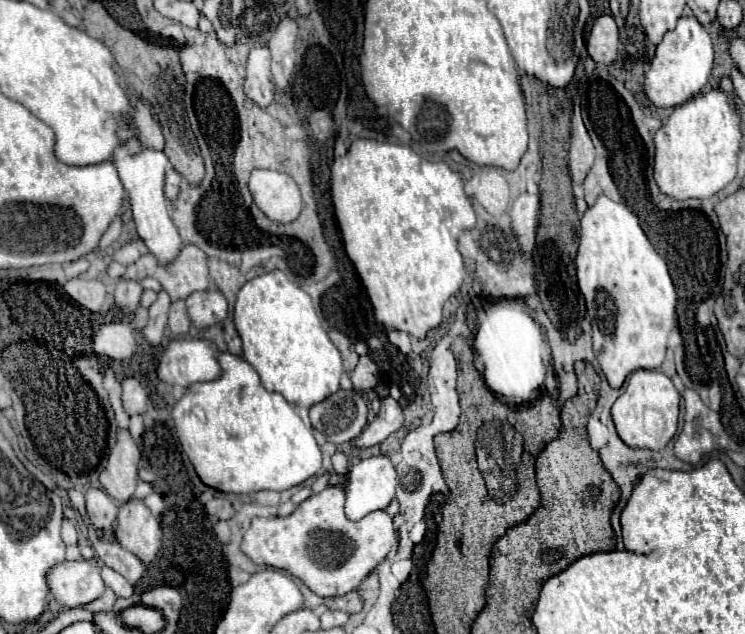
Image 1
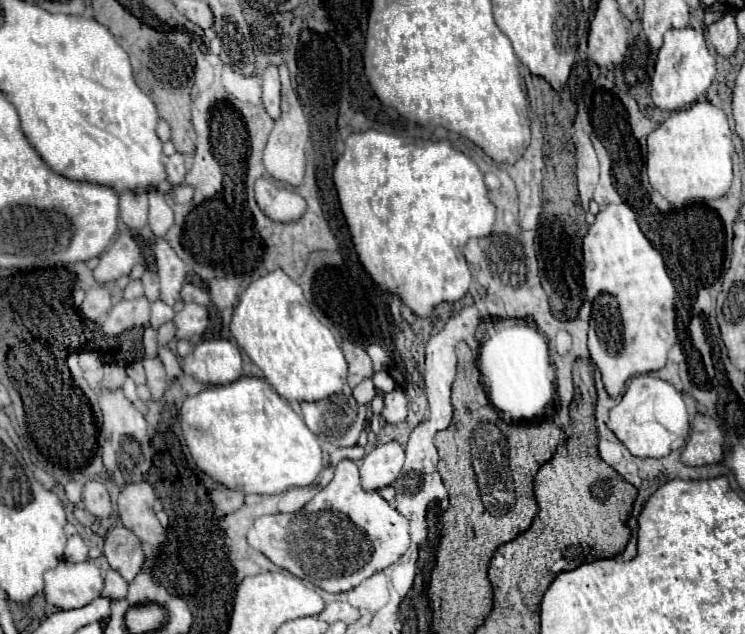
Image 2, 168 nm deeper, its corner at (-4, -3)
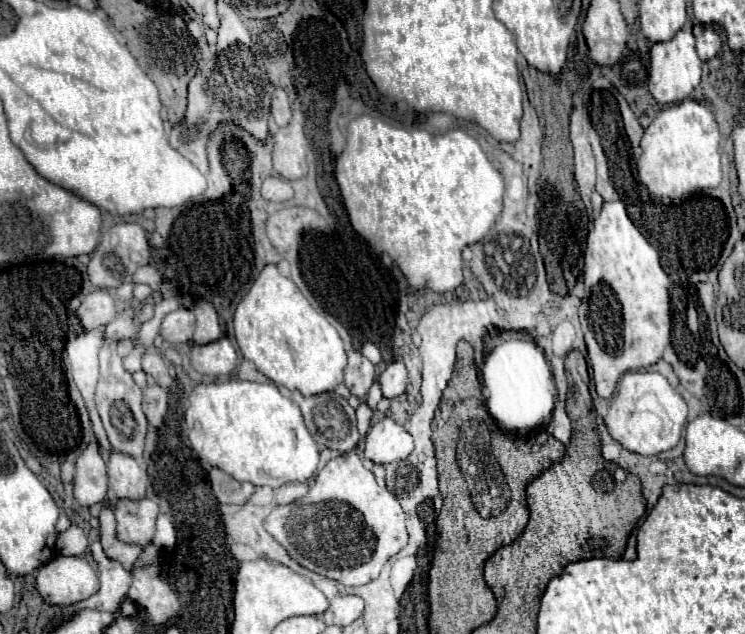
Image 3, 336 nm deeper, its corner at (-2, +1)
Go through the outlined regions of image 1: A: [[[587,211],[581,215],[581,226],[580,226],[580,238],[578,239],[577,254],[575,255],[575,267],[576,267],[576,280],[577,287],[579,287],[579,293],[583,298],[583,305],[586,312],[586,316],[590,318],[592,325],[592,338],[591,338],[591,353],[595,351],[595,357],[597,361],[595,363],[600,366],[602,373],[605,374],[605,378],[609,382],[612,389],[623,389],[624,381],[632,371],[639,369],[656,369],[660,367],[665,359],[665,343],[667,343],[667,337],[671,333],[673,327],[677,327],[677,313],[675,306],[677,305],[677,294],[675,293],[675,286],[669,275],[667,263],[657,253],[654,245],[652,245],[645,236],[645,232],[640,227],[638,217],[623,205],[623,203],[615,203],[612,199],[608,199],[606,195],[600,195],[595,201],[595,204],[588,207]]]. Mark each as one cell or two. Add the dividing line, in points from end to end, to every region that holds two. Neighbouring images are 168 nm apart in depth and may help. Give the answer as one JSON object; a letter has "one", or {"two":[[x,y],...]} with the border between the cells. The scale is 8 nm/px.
{"A":"one"}

